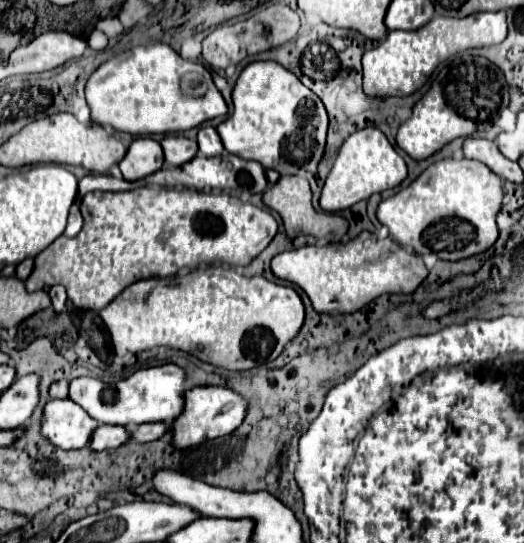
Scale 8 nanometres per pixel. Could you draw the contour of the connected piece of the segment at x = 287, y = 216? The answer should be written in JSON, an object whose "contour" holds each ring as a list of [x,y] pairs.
{"contour":[[[296,175],[294,177],[280,177],[280,181],[276,185],[272,185],[264,193],[262,203],[282,217],[286,235],[290,239],[294,239],[298,235],[314,235],[316,239],[326,237],[328,241],[340,241],[348,231],[348,221],[342,219],[340,215],[314,211],[314,207],[312,207],[312,191],[310,191],[310,185],[308,185],[308,181],[304,177],[296,177]]]}

